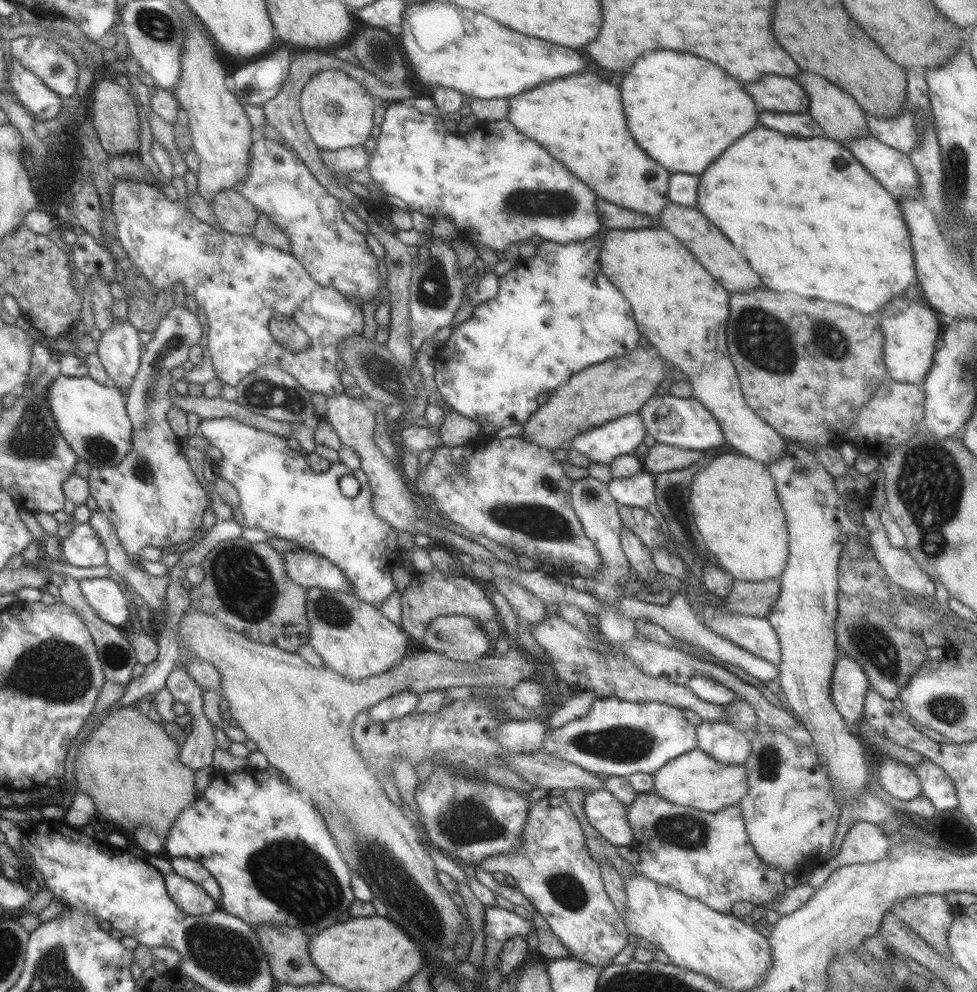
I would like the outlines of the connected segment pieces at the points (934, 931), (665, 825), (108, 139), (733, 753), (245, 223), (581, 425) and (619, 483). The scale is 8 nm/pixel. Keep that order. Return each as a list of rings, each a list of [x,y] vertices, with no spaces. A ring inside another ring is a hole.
[[[922,895],[894,905],[888,912],[902,920],[916,936],[926,940],[936,954],[952,957],[948,947],[948,929],[954,922],[952,908],[942,896]]]
[[[652,792],[637,793],[633,803],[626,807],[627,821],[633,836],[631,847],[638,852],[638,872],[654,883],[682,892],[724,915],[733,914],[737,904],[763,907],[768,902],[776,901],[779,894],[784,894],[789,888],[786,875],[762,862],[749,842],[739,805],[732,805],[718,812],[706,812],[672,804]]]
[[[108,72],[92,85],[94,90],[94,116],[92,118],[99,143],[102,148],[110,154],[128,154],[128,152],[139,152],[140,148],[140,117],[133,98],[126,93],[122,85],[117,84],[114,74]]]
[[[703,721],[697,727],[697,747],[714,760],[742,766],[752,754],[750,734],[723,722]]]
[[[224,189],[211,202],[221,228],[235,235],[250,235],[260,212],[234,189]]]
[[[636,348],[632,352],[616,359],[608,359],[600,364],[593,364],[580,372],[573,374],[564,384],[548,392],[550,398],[546,404],[538,406],[533,412],[532,418],[523,425],[521,438],[524,441],[536,444],[538,447],[550,449],[570,450],[572,441],[582,431],[598,427],[608,421],[618,419],[619,417],[639,413],[640,408],[650,400],[650,397],[656,396],[660,381],[668,377],[669,370],[666,370],[666,364],[660,360],[658,354],[648,354],[646,350]]]
[[[647,470],[629,478],[613,478],[608,483],[610,494],[620,505],[645,508],[658,522],[664,524],[664,515],[655,495],[656,474]]]

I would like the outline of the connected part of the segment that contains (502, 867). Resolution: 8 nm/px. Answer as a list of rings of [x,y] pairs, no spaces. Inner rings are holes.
[[[564,795],[546,796],[530,806],[526,822],[521,830],[521,847],[507,853],[496,853],[483,858],[479,866],[485,872],[501,872],[514,877],[516,887],[522,891],[536,911],[548,921],[550,930],[560,939],[564,947],[570,951],[570,956],[601,967],[610,966],[614,958],[633,940],[626,928],[623,918],[610,901],[600,874],[599,864],[592,860],[586,844],[586,837],[579,818],[574,814],[570,803]]]

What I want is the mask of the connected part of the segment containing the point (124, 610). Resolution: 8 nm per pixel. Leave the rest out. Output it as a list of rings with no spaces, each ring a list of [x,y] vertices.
[[[110,577],[83,579],[81,591],[97,615],[108,624],[125,629],[130,625],[127,597]]]

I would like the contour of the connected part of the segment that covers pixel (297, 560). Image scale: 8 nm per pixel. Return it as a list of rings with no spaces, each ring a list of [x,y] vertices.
[[[296,548],[283,554],[283,563],[286,574],[298,586],[353,594],[353,586],[340,568],[316,552]]]

